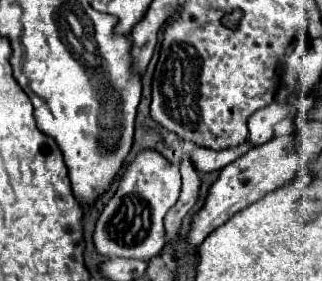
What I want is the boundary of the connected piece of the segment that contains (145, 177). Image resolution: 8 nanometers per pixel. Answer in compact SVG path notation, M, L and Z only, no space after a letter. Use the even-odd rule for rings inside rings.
M141 149L137 157L123 167L115 195L101 211L93 245L99 255L127 257L127 259L151 259L165 245L163 219L167 211L177 203L181 193L179 165L169 163L157 149Z

